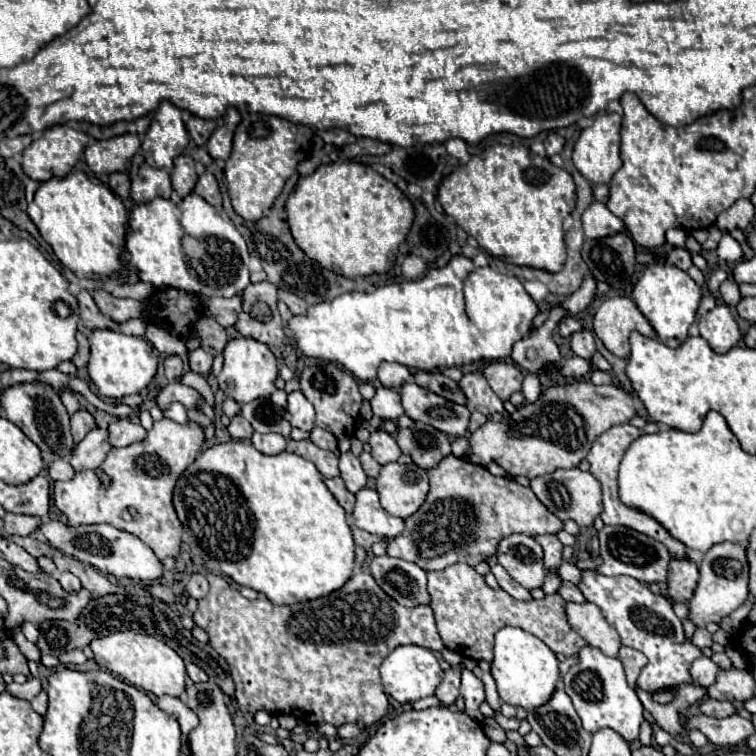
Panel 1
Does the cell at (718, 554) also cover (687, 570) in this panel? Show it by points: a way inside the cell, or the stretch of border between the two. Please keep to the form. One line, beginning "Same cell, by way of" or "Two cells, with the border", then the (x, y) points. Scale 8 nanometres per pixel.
Two cells, with the border (688, 603), (693, 598), (700, 577), (698, 566)

